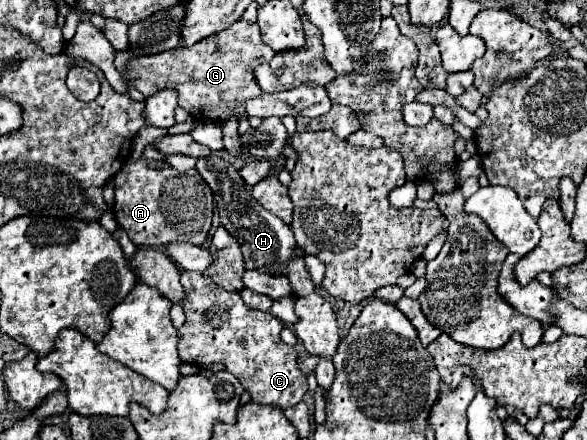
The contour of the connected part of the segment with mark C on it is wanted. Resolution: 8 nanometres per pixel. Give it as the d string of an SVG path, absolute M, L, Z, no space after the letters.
M183 270L181 286L185 290L183 310L187 316L185 324L177 330L181 362L201 366L223 362L257 404L273 404L285 410L303 400L303 394L309 388L307 378L297 366L295 348L279 338L279 332L283 330L279 318L271 312L245 306L239 292L227 292L209 276L197 272Z

